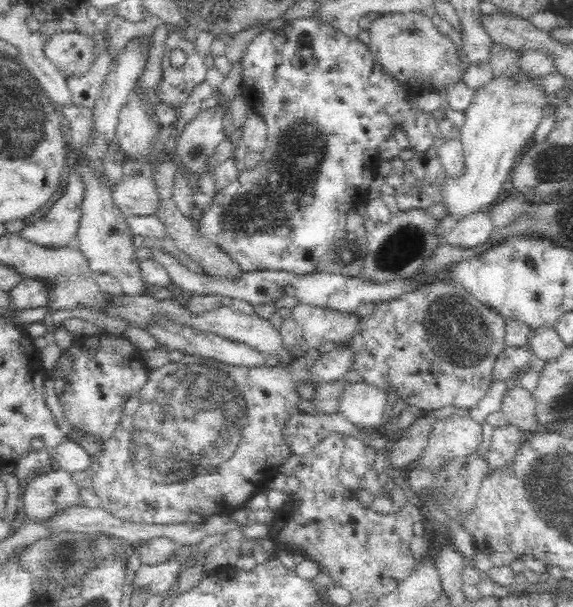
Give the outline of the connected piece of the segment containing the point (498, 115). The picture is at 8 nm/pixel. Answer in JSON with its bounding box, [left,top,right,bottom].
[438,74,549,224]

